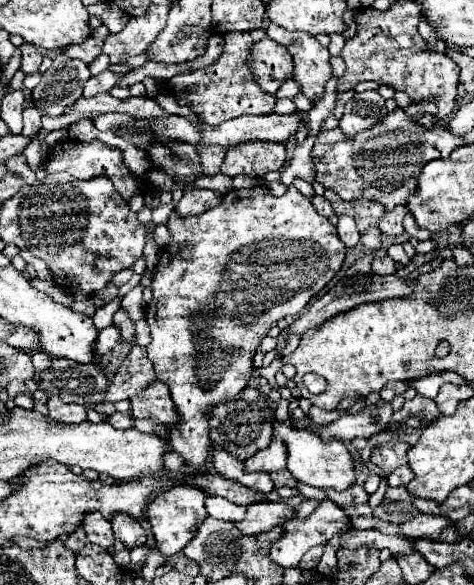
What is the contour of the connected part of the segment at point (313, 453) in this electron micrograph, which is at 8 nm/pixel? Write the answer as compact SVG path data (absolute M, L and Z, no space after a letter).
M279 420L273 422L273 436L283 440L283 444L287 446L287 470L301 484L317 486L317 488L347 490L355 482L353 458L343 442L323 442L319 434L313 434L309 430L303 430Z

